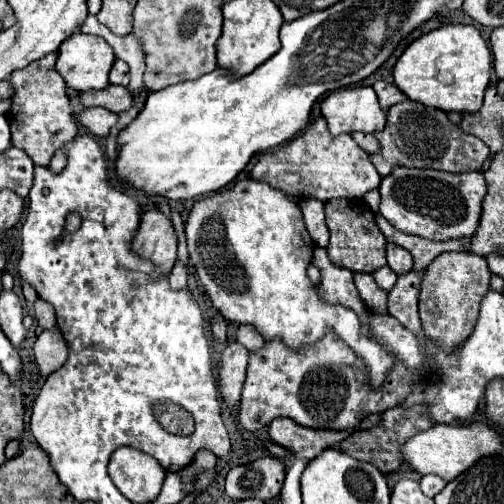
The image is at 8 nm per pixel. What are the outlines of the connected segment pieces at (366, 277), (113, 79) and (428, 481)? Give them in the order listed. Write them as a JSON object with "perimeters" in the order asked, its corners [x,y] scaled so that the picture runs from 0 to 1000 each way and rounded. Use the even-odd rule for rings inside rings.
{"perimeters":[[[[700,544],[704,548],[704,567],[716,583],[716,591],[724,595],[728,611],[736,611],[740,619],[768,619],[768,579],[756,575],[736,544]]],[[[228,119],[220,143],[216,143],[216,163],[220,167],[236,167],[236,171],[252,171],[256,167],[256,131],[244,119]]],[[[847,940],[831,952],[831,964],[839,972],[839,980],[851,980],[851,984],[867,984],[867,976],[883,964],[887,956],[875,948],[875,944],[863,944],[863,940]]]]}

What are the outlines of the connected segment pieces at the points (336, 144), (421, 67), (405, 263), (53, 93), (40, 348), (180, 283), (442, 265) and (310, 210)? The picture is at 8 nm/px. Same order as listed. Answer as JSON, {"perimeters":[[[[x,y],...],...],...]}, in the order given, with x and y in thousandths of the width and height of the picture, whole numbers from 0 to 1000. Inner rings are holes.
{"perimeters":[[[[645,234],[621,238],[593,270],[514,310],[498,337],[502,357],[534,361],[542,373],[585,393],[629,393],[637,401],[661,393],[720,393],[732,377],[752,373],[756,349],[692,266],[657,270]]],[[[883,48],[819,79],[780,131],[788,175],[843,210],[863,210],[879,222],[946,222],[958,206],[958,187],[970,167],[974,103],[942,52]]],[[[772,484],[768,488],[768,524],[780,540],[788,540],[796,548],[796,544],[808,544],[819,532],[819,512],[800,492],[788,492],[784,484]]],[[[97,107],[52,135],[32,139],[18,159],[30,179],[22,194],[22,218],[14,222],[14,238],[22,246],[22,278],[26,290],[50,298],[73,329],[93,329],[109,298],[153,270],[153,246],[133,194],[133,171],[109,139],[109,119],[113,107]]],[[[105,651],[105,655],[85,655],[73,667],[65,698],[69,698],[69,714],[77,722],[77,738],[85,746],[97,746],[101,738],[117,734],[129,722],[137,690],[133,690],[133,679],[125,675],[121,659],[113,651]]],[[[351,520],[351,524],[343,528],[343,536],[339,536],[339,544],[335,544],[335,563],[339,563],[339,571],[347,571],[347,575],[371,567],[371,532],[367,532],[359,520]]],[[[879,500],[851,524],[835,567],[831,623],[843,663],[855,667],[871,690],[879,687],[895,698],[895,690],[911,690],[911,683],[938,659],[950,603],[970,575],[970,552],[974,540],[962,512],[927,500]]],[[[597,397],[597,421],[605,429],[605,444],[609,444],[609,456],[621,472],[621,480],[629,488],[641,488],[649,492],[653,484],[653,456],[649,456],[649,444],[645,444],[645,429],[641,429],[641,405],[633,405],[629,397]]]]}

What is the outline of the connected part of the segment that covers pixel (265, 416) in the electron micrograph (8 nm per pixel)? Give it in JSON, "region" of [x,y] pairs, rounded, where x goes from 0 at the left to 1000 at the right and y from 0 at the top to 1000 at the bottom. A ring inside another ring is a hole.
{"region":[[[649,659],[633,683],[589,694],[569,690],[558,675],[538,675],[526,679],[518,694],[494,702],[474,841],[490,857],[510,857],[546,829],[565,825],[609,849],[696,853],[708,849],[724,825],[792,806],[792,794],[800,794],[808,778],[815,778],[815,762],[808,762],[808,730],[800,730],[800,722],[776,730],[776,746],[768,746],[760,770],[736,770],[728,722],[661,659]]]}

